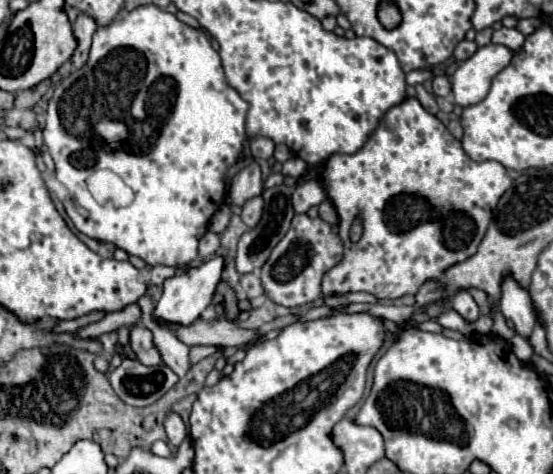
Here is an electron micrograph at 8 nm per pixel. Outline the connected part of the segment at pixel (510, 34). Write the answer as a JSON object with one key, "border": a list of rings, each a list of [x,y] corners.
{"border":[[[500,28],[500,30],[494,30],[494,34],[492,34],[492,42],[494,44],[504,44],[504,46],[508,46],[510,50],[520,50],[522,48],[522,44],[524,44],[524,34],[522,32],[518,32],[516,28]]]}

